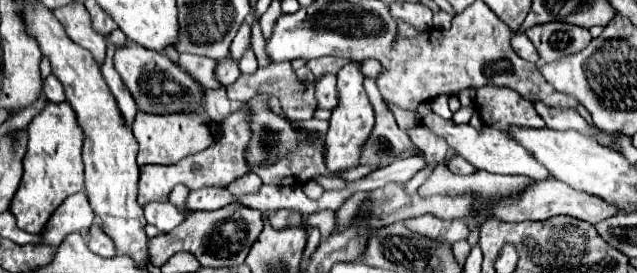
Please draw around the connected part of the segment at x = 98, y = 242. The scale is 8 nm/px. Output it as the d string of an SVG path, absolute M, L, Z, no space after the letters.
M93 223L87 231L91 231L91 237L87 237L87 247L95 255L101 255L101 257L113 257L115 255L113 241L103 233L103 229L97 223Z

